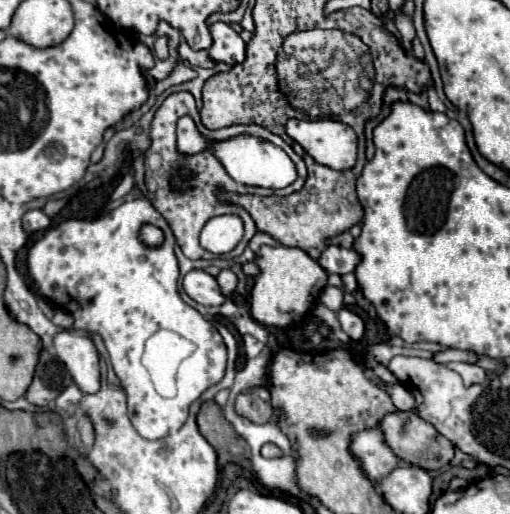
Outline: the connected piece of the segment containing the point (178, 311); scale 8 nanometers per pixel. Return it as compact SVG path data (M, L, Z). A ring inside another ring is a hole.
M140 198L140 200L124 202L122 206L112 210L112 214L106 214L94 222L74 220L74 218L62 222L60 226L48 230L28 250L26 266L28 266L28 276L34 280L40 294L46 296L48 300L52 300L54 304L58 304L64 312L68 312L74 318L74 330L98 332L102 336L106 350L110 354L112 368L120 380L120 386L128 394L130 422L140 436L144 436L148 440L156 440L156 438L164 438L164 436L176 432L184 424L184 418L188 418L190 404L206 388L214 386L224 376L226 346L224 346L220 334L216 332L216 328L210 322L206 322L204 318L200 318L200 314L196 314L194 308L190 308L188 304L182 302L182 298L178 294L178 260L174 256L172 230L168 230L168 224L164 222L164 218L160 218L160 214L156 214L150 200ZM144 224L152 224L164 232L166 238L158 248L150 248L142 240L138 240L140 228ZM156 330L172 330L196 346L190 360L182 362L182 368L180 368L182 374L178 374L178 380L174 386L176 390L174 390L174 394L168 394L168 396L160 396L156 392L156 388L148 376L148 370L140 362L144 344Z

